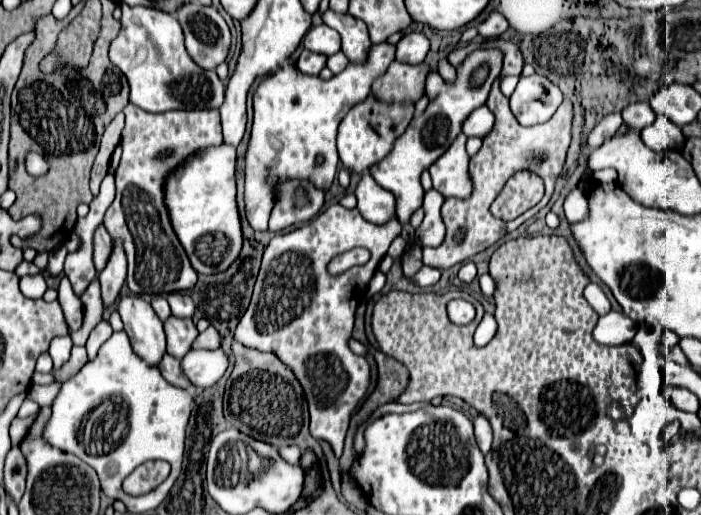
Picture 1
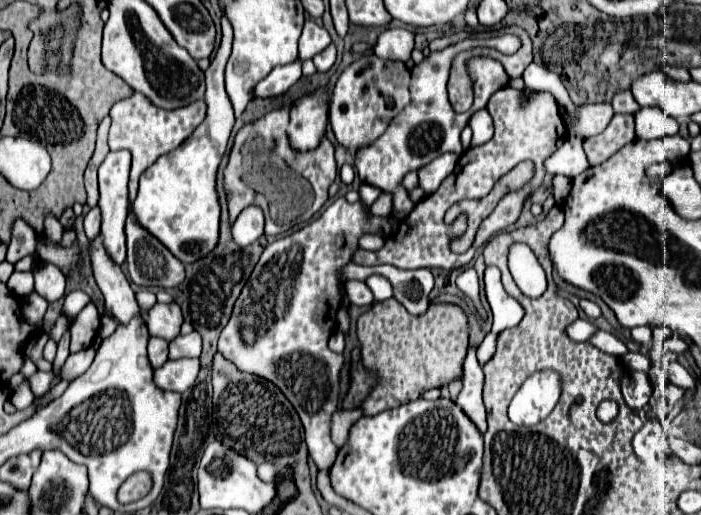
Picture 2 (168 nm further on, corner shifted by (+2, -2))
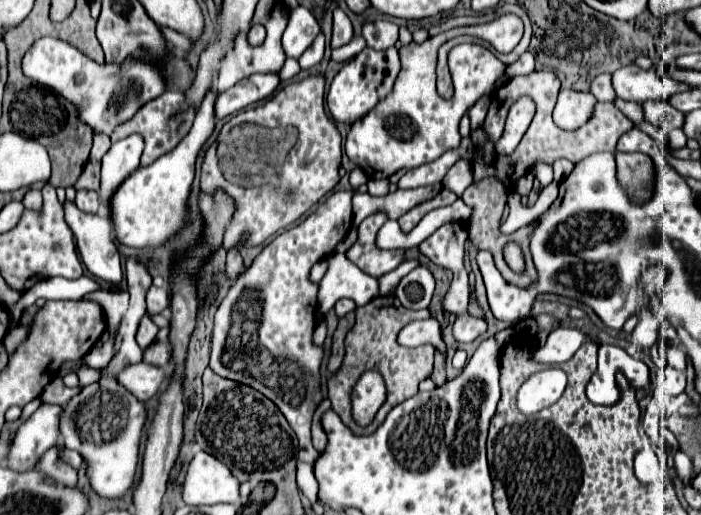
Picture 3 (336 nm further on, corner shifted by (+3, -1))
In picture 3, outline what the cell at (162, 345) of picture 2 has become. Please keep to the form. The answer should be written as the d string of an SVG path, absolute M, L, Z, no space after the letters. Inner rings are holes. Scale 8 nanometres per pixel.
M144 317L140 321L140 331L136 333L136 341L140 343L140 347L148 349L156 341L156 335L158 335L158 327L152 323L150 317Z

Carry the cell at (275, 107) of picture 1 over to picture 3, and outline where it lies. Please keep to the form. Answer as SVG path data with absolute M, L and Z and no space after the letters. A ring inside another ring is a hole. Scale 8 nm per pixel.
M236 245L232 249L228 249L228 261L226 261L226 271L232 279L238 277L238 273L242 273L242 257L240 257L240 249L242 245Z

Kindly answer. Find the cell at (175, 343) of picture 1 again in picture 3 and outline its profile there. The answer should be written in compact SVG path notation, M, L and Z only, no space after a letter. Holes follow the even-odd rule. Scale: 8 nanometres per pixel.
M150 287L148 295L146 295L146 303L148 303L148 315L158 315L164 309L168 309L168 293L162 287Z

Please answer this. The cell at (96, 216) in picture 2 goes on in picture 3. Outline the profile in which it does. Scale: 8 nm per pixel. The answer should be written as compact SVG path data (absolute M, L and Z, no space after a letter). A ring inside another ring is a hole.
M76 191L76 207L84 213L98 213L100 199L96 191Z

